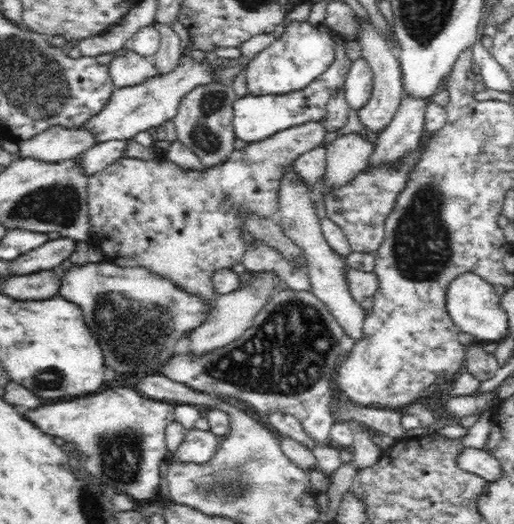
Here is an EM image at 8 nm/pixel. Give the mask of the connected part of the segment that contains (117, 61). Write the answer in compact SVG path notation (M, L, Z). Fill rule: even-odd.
M129 50L124 56L114 58L109 63L109 73L115 86L119 88L138 86L139 83L146 82L157 75L152 61L132 50Z

